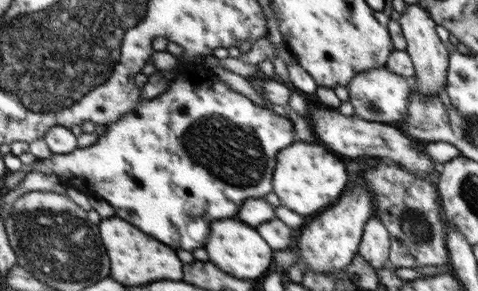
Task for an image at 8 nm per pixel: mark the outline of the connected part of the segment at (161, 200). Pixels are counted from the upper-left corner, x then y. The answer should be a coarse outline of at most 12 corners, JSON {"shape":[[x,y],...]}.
{"shape":[[186,64],[37,160],[159,242],[269,194],[286,115]]}

